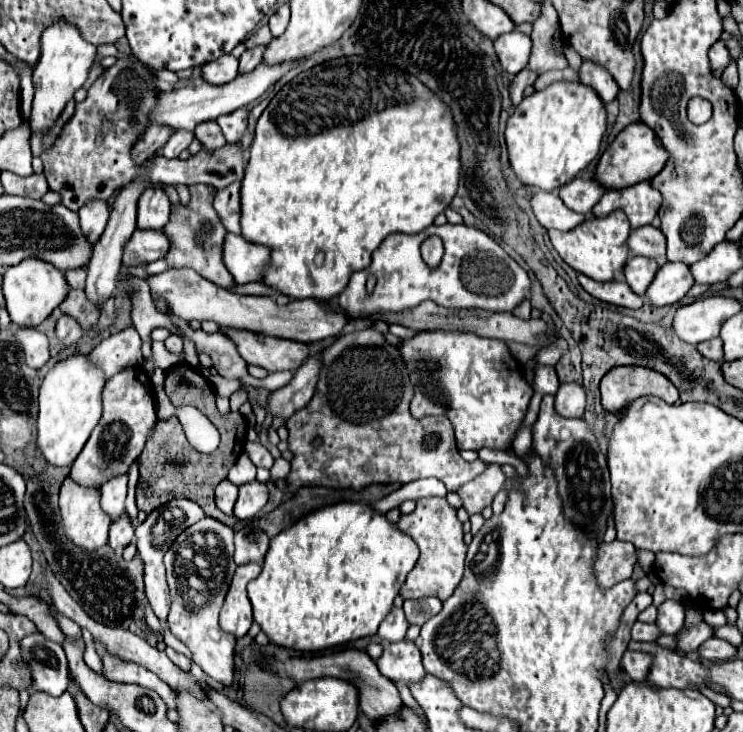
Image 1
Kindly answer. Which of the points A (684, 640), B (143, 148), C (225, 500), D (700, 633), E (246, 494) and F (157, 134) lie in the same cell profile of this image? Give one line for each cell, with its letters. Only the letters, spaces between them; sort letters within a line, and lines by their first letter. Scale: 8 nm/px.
A D
B F
C
E

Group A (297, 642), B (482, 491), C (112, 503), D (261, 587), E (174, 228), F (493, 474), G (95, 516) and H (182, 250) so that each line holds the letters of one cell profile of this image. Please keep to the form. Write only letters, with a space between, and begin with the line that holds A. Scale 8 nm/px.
A D
B F
C
E H
G

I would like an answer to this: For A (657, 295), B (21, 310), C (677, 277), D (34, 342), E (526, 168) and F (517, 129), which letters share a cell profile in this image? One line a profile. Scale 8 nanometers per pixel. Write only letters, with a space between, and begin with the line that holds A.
A C
B
D
E F

